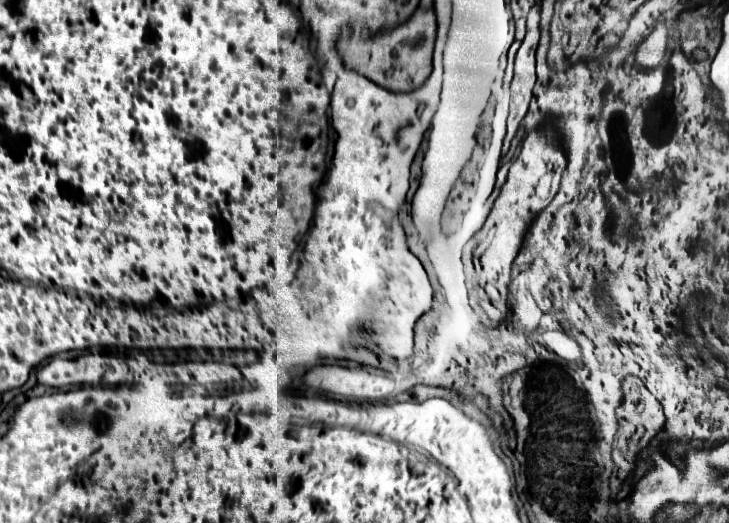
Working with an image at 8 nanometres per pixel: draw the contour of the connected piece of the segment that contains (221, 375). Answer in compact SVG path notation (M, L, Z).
M192 362L192 384L210 384L210 382L230 382L242 380L238 368L230 364L194 364Z

